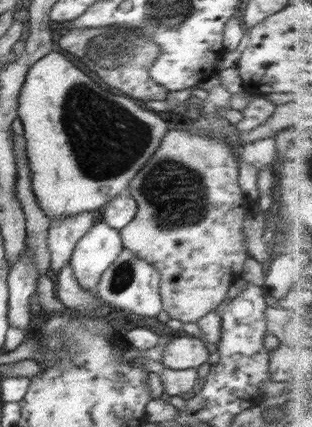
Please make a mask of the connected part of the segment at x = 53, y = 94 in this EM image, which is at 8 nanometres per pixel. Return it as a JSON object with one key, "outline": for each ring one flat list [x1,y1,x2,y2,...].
{"outline":[[55,51,29,68,17,102,32,174,32,191,41,211,55,221,95,211,119,194,126,193,131,179,153,156,159,148,159,140,169,130,167,122,152,110,144,109,140,101,100,86,69,58]]}

